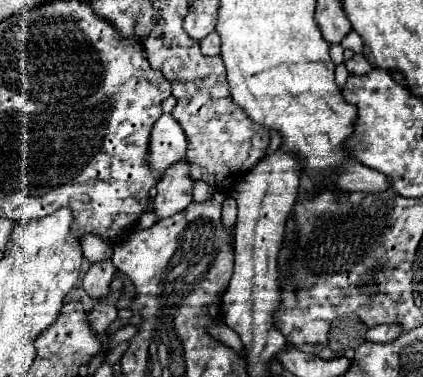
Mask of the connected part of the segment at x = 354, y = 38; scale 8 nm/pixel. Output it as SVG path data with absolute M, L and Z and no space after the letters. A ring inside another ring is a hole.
M351 30L345 38L343 38L343 42L341 42L341 46L345 48L345 50L351 50L351 52L355 52L355 54L361 54L361 50L363 50L363 42L361 42L361 38Z

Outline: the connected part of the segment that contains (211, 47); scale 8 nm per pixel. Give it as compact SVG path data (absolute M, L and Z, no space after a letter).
M211 32L207 38L201 40L201 52L205 56L215 56L219 54L219 34L217 32Z

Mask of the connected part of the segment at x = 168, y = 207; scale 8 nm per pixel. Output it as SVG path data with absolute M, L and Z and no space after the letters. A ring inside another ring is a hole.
M181 160L173 168L165 172L165 176L157 182L157 196L153 198L153 214L157 220L163 220L165 216L173 216L179 210L187 208L191 204L191 188L193 182L189 178L189 166Z

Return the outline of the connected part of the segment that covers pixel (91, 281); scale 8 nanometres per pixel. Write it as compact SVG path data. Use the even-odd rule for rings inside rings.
M101 260L91 264L91 268L87 270L85 278L83 278L83 288L89 296L93 298L103 298L109 292L109 282L113 280L117 268L113 266L111 260Z

